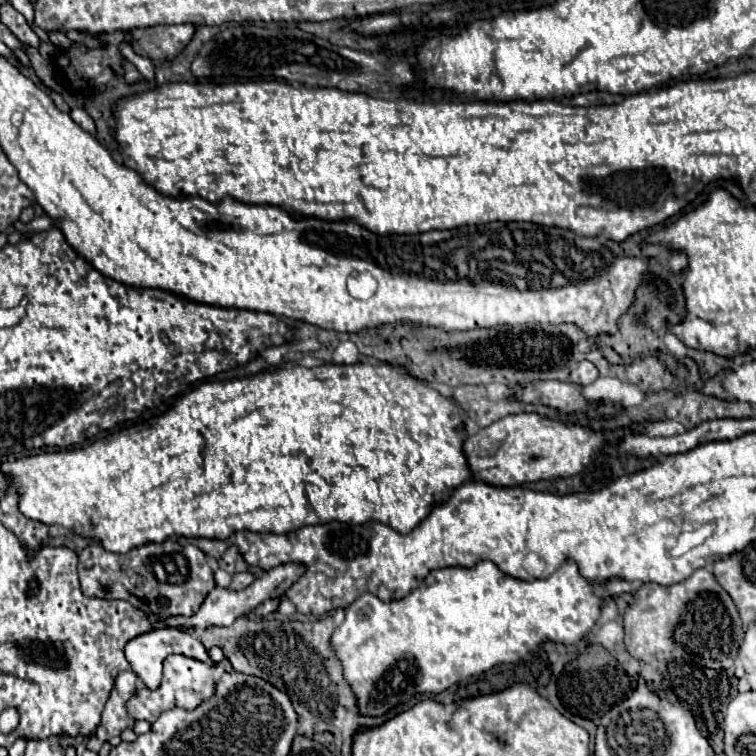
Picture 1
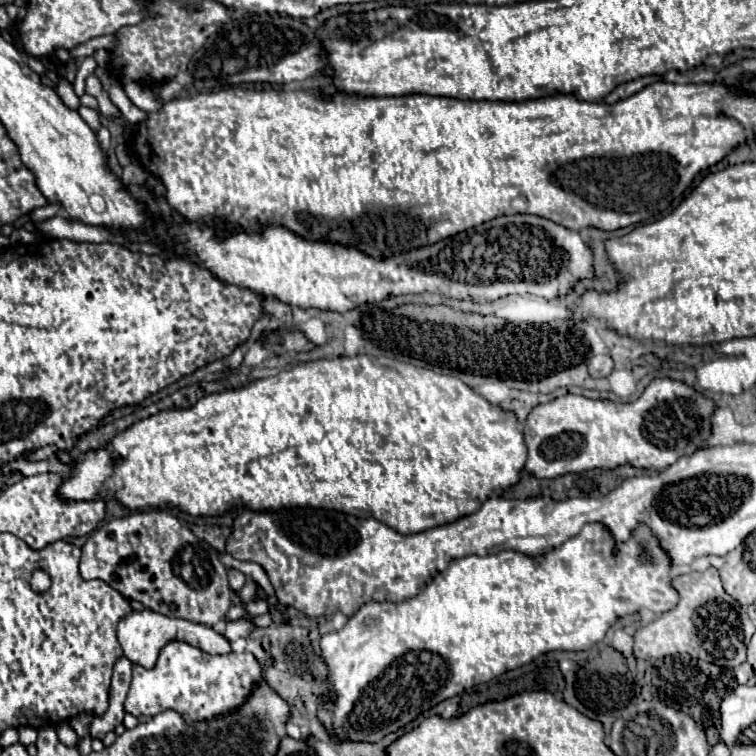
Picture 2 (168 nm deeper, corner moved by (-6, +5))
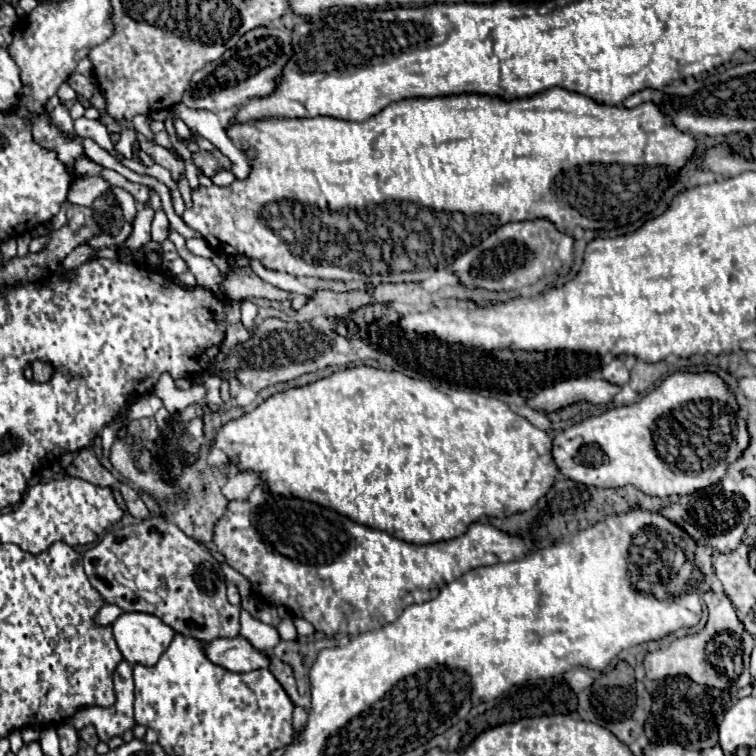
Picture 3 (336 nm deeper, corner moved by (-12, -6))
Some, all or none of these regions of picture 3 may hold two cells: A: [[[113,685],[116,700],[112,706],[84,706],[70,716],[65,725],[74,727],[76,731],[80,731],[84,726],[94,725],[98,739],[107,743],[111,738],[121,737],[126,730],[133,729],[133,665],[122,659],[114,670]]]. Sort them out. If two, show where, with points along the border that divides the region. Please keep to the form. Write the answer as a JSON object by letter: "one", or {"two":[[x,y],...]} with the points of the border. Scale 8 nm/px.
{"A":"one"}

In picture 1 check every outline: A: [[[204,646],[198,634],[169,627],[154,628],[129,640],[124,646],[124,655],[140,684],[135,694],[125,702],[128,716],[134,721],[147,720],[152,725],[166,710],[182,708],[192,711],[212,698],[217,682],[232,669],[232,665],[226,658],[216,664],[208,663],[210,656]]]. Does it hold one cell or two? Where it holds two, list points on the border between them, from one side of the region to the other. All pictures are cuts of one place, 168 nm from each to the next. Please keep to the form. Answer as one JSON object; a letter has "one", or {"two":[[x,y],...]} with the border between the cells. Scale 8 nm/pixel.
{"A":{"two":[[207,663],[181,653],[172,653],[162,662],[161,680],[155,688],[140,684]]}}

